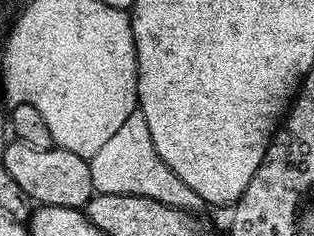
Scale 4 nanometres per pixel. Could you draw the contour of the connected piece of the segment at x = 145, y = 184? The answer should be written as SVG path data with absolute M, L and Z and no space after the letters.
M138 108L122 122L118 130L89 157L88 161L91 166L92 189L95 193L122 193L154 198L164 205L174 205L176 208L191 212L197 211L196 208L203 205L203 200L198 198L198 194L195 194L194 190L191 190L190 186L187 186L158 155L153 139L150 138L146 118Z

